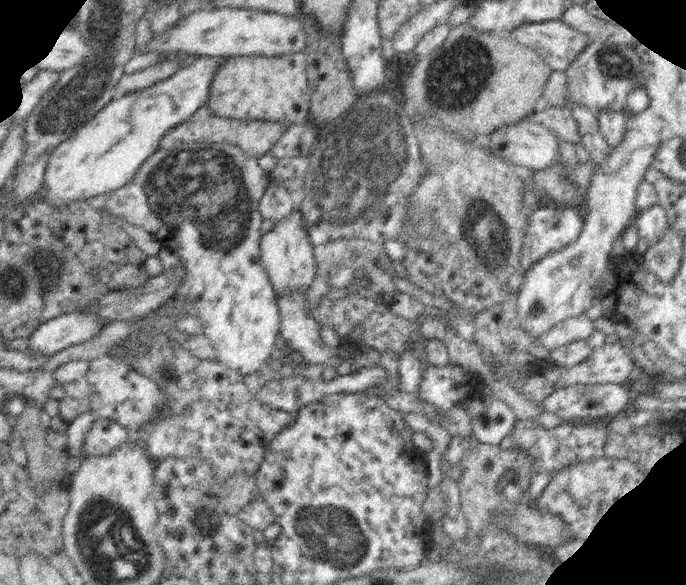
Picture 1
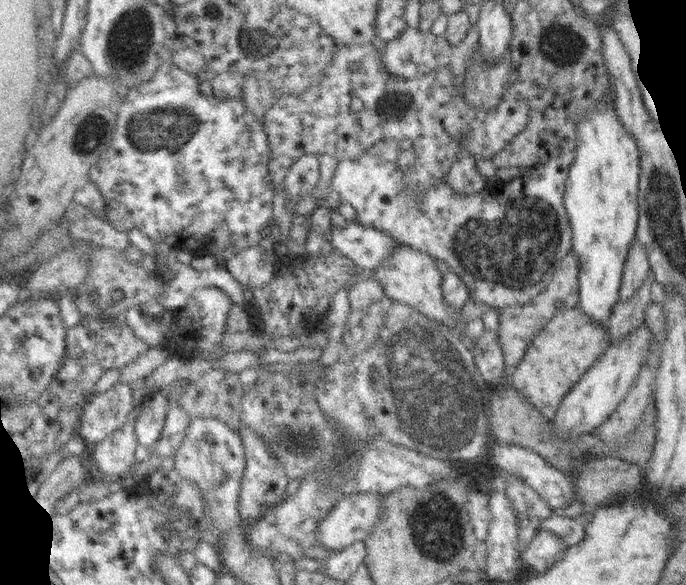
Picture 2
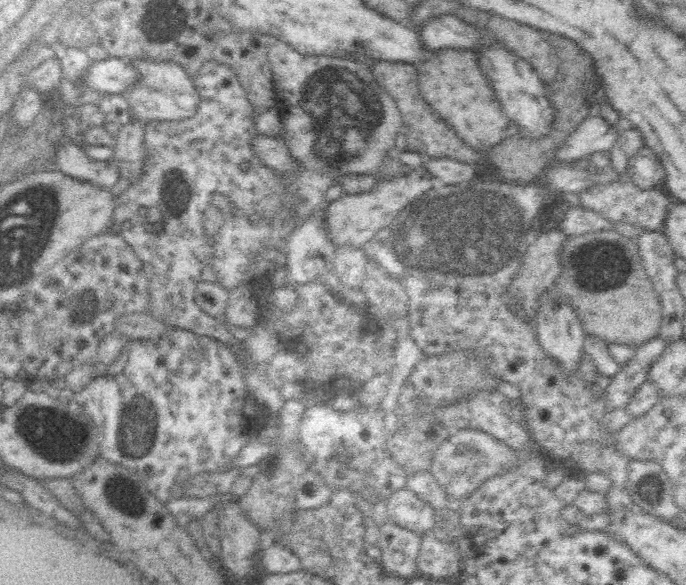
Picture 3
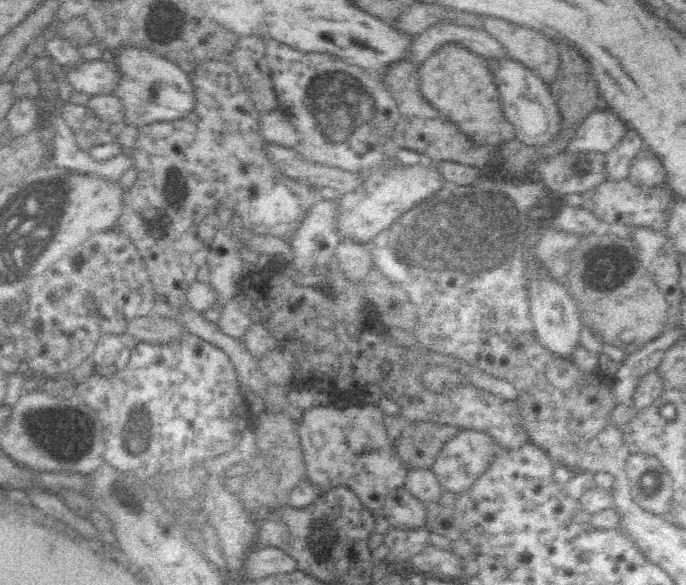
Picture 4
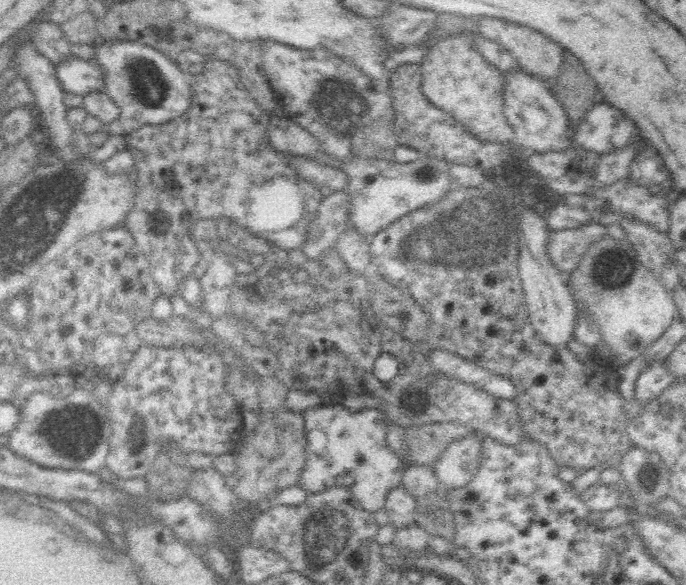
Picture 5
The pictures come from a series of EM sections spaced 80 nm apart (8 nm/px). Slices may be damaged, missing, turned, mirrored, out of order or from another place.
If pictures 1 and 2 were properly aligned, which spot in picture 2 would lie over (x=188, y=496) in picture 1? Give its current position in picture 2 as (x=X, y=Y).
(x=285, y=43)

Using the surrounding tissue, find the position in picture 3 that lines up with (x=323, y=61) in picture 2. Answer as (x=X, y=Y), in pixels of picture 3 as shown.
(x=114, y=251)

